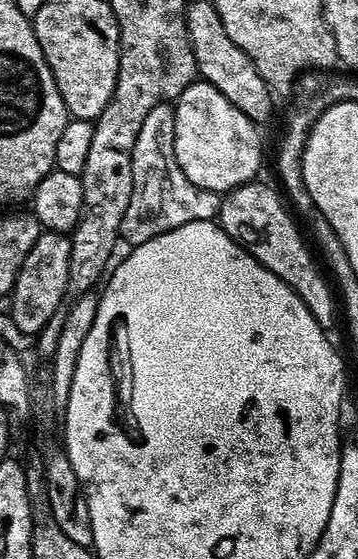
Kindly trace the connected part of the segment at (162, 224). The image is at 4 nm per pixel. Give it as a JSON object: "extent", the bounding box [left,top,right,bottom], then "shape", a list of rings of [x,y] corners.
{"extent":[120,103,220,245],"shape":[[[170,103],[158,104],[149,110],[141,134],[133,146],[133,194],[129,198],[129,210],[121,218],[120,237],[128,245],[144,244],[177,226],[185,226],[198,220],[215,220],[219,214],[220,193],[199,188],[177,166],[173,150],[175,137],[175,110]]]}

